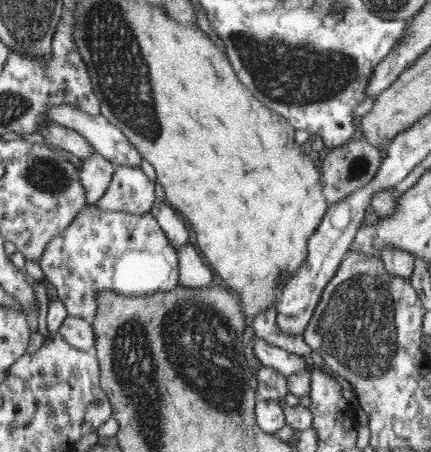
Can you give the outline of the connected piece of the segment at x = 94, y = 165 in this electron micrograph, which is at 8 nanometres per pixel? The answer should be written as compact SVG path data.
M92 153L86 159L80 159L80 182L87 191L87 204L95 204L111 186L115 174L115 163L108 161L104 155Z

